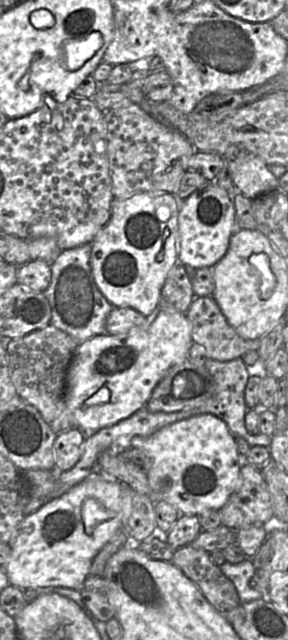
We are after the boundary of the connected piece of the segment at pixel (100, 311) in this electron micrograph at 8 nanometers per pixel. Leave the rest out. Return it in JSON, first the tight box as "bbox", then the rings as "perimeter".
{"bbox":[44,244,114,344],"perimeter":[[[91,244],[61,250],[50,262],[51,280],[44,296],[51,307],[50,323],[66,332],[78,344],[106,334],[106,320],[114,308],[98,290],[90,266]]]}

